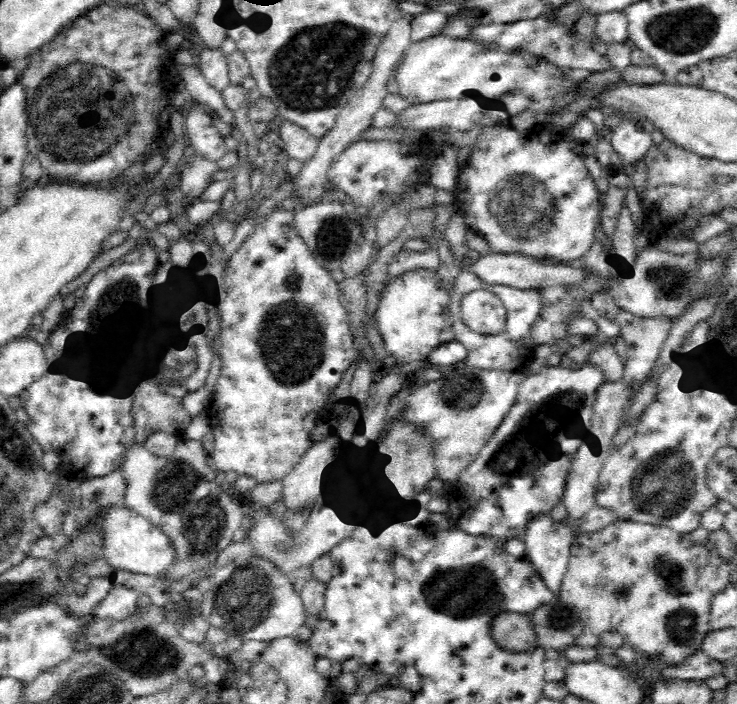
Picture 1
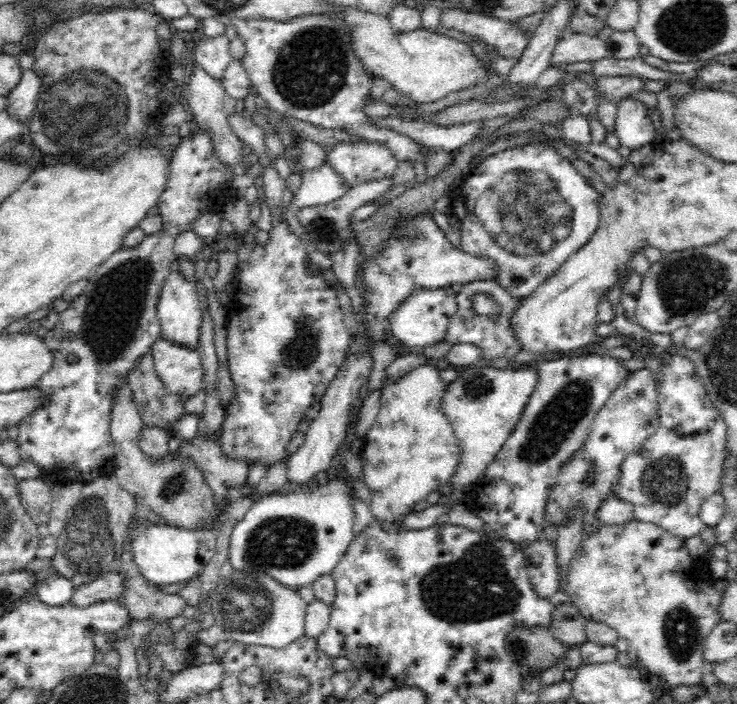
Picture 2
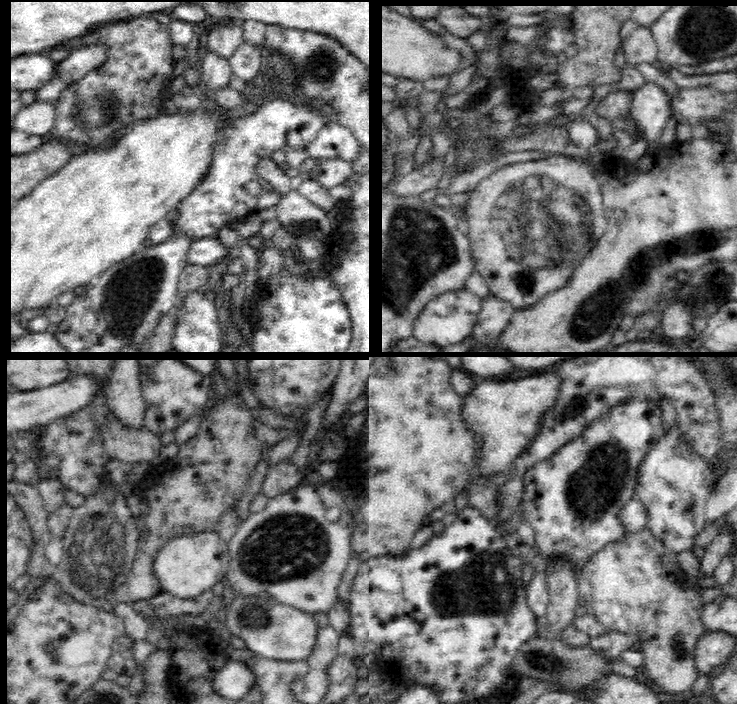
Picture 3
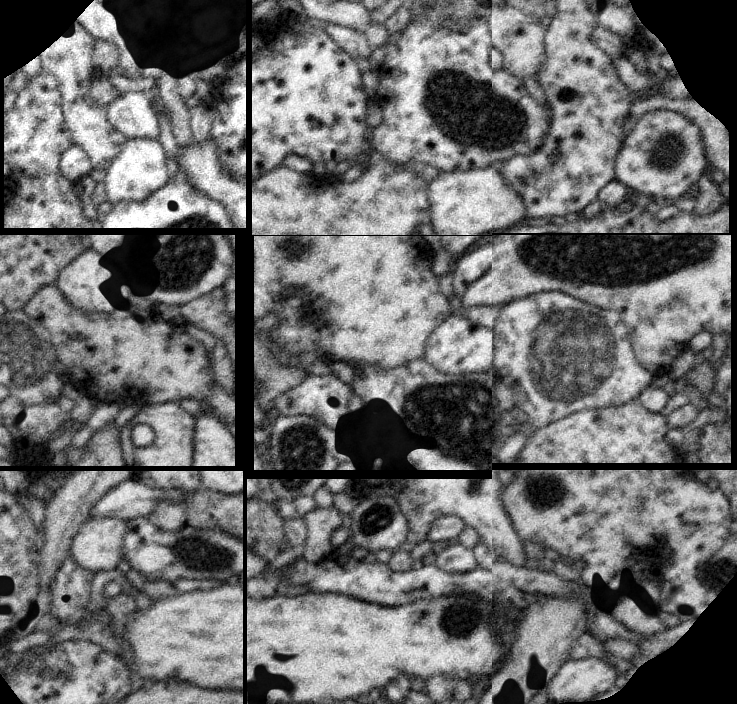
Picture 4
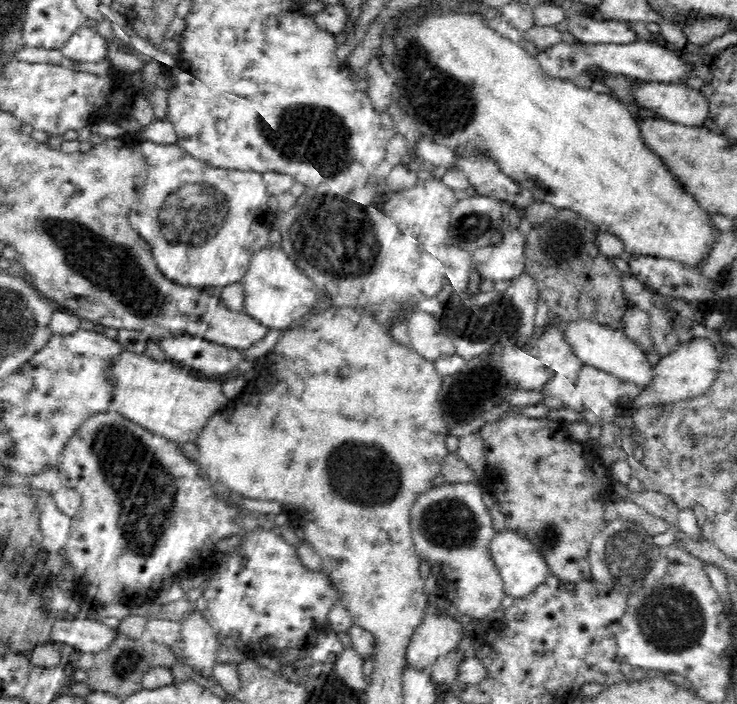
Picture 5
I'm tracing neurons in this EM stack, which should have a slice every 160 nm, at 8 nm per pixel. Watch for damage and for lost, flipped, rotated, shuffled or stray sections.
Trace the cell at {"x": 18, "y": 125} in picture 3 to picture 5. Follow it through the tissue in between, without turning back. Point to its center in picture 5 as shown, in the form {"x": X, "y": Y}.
{"x": 686, "y": 106}

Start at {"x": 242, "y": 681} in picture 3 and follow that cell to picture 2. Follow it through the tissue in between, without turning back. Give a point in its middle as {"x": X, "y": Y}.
{"x": 196, "y": 681}

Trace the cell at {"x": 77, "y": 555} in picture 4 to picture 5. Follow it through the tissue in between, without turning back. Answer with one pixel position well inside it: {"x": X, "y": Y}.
{"x": 691, "y": 369}

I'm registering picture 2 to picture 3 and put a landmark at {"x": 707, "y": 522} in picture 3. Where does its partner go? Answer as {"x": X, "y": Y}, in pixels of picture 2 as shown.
{"x": 708, "y": 517}

